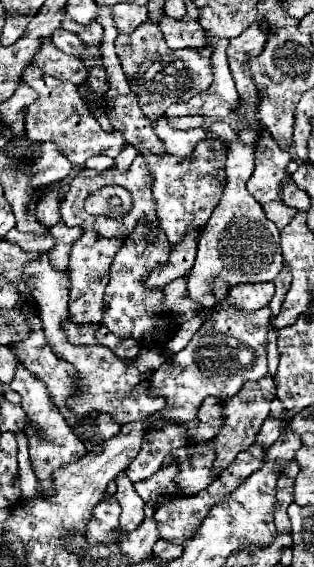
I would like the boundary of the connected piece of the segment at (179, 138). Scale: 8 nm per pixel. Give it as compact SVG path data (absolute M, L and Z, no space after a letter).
M161 118L157 122L153 122L155 134L163 140L165 148L169 154L173 156L181 156L181 158L193 158L193 146L197 146L197 142L201 142L201 138L207 138L205 128L203 130L173 130L167 124L167 118Z

